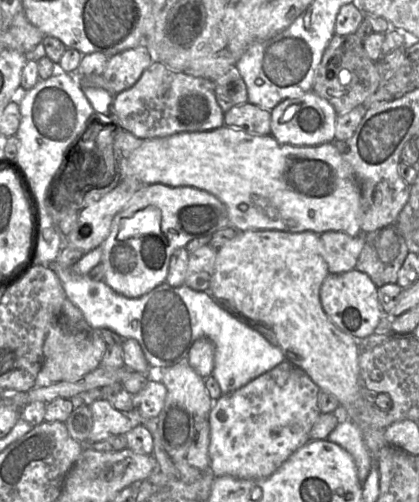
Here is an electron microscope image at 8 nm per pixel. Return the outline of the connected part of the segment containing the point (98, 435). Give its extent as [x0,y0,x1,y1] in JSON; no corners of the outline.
[88,399,136,443]

